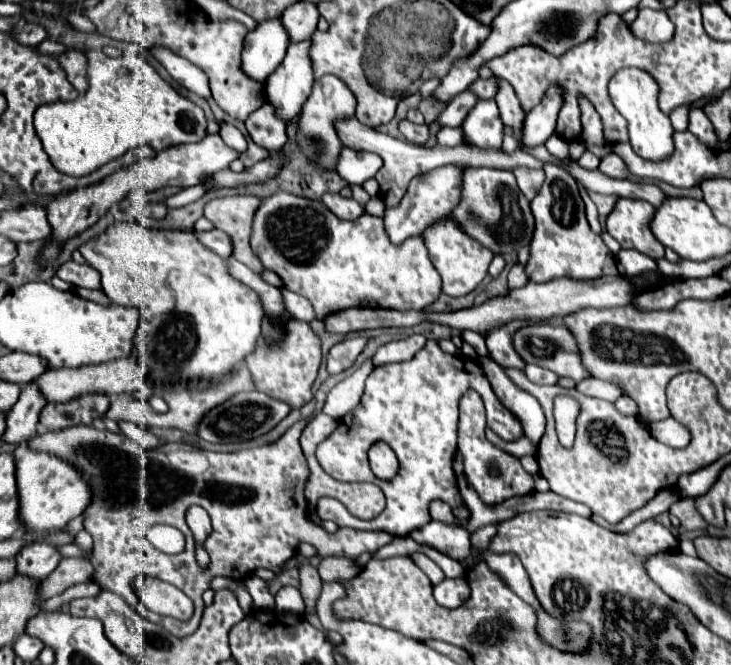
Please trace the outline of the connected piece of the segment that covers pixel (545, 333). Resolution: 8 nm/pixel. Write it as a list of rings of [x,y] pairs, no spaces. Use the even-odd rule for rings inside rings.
[[[529,325],[529,327],[521,327],[513,335],[513,347],[515,347],[515,351],[519,353],[519,357],[525,363],[533,363],[533,365],[539,365],[543,369],[549,369],[549,371],[557,373],[559,377],[569,377],[573,381],[581,381],[581,379],[589,377],[587,371],[581,365],[575,339],[567,331],[567,327],[563,327],[563,325],[555,325],[555,327],[553,325]]]

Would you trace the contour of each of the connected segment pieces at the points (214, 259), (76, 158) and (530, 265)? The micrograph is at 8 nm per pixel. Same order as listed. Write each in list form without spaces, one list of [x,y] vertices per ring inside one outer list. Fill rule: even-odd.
[[[119,221],[85,241],[79,251],[85,261],[101,273],[101,287],[113,303],[133,305],[139,309],[141,327],[137,349],[133,353],[149,367],[151,379],[159,383],[183,379],[213,381],[237,367],[255,351],[261,319],[265,315],[261,297],[229,273],[227,261],[207,249],[197,239],[195,229],[145,229],[135,221]]]
[[[95,49],[83,53],[89,73],[87,91],[75,101],[47,103],[35,111],[35,131],[59,171],[85,175],[143,143],[159,153],[173,145],[197,143],[207,135],[203,109],[165,81],[143,55],[123,53],[113,59]]]
[[[545,163],[545,183],[537,197],[531,201],[535,215],[535,235],[531,243],[531,255],[525,265],[525,275],[533,283],[545,283],[549,279],[571,277],[571,279],[599,279],[607,275],[619,277],[613,253],[607,249],[603,239],[589,229],[585,219],[585,207],[579,197],[577,183],[559,165]]]

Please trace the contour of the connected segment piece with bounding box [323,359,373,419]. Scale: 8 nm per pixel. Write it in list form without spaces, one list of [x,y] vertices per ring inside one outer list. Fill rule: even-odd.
[[[365,359],[355,373],[351,373],[347,379],[337,383],[329,391],[327,401],[323,405],[323,413],[327,413],[333,419],[341,419],[341,415],[347,415],[349,411],[353,411],[353,407],[357,407],[363,395],[363,385],[371,371],[373,371],[373,363],[371,359]]]

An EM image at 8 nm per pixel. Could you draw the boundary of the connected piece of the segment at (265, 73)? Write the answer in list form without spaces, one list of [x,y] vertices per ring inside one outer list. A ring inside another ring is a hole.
[[[281,19],[259,23],[255,31],[247,33],[241,55],[243,73],[263,83],[283,61],[289,47],[289,37],[281,25]]]

